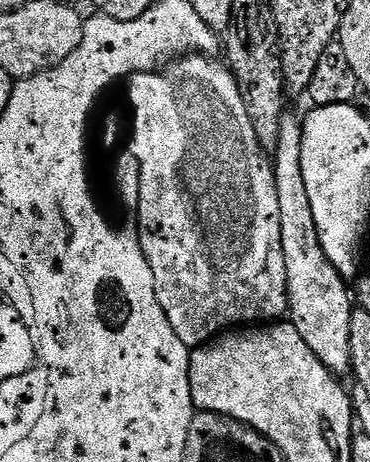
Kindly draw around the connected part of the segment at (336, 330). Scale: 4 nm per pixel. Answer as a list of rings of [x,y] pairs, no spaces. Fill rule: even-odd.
[[[284,114],[280,122],[279,141],[273,150],[279,211],[277,248],[281,256],[283,252],[283,272],[287,275],[287,308],[291,311],[289,322],[297,330],[297,334],[301,334],[305,346],[313,350],[313,354],[329,371],[347,374],[351,372],[349,322],[353,300],[349,295],[349,288],[343,285],[346,284],[344,277],[340,276],[339,271],[325,258],[321,242],[317,238],[313,212],[309,210],[309,198],[305,194],[305,182],[301,178],[299,165],[299,138],[302,134],[300,117]]]

